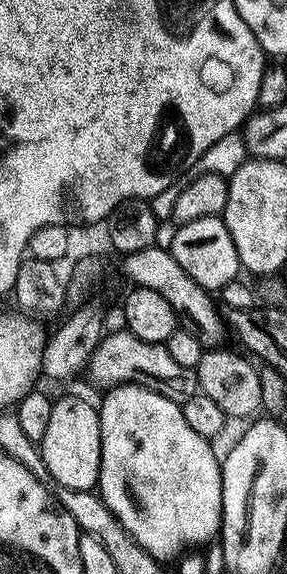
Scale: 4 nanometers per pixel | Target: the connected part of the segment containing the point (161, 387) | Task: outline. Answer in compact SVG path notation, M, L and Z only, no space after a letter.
M128 331L121 332L110 333L98 346L93 346L88 370L90 381L96 388L109 391L118 385L139 385L148 391L156 391L156 395L172 398L180 406L199 393L197 372L180 367L180 363L168 355L165 344L148 343L144 339L136 339L136 335Z

